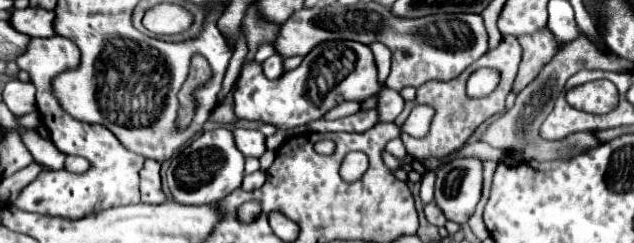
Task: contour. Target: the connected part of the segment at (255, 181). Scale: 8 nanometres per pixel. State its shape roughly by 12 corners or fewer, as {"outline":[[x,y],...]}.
{"outline":[[258,170],[245,175],[241,188],[253,191],[266,181],[266,173]]}

